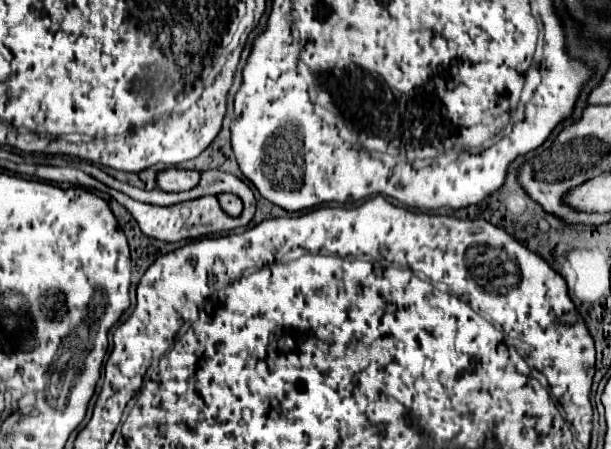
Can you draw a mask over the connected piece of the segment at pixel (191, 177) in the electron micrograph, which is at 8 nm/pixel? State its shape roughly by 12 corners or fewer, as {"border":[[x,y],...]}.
{"border":[[170,168],[158,174],[164,192],[192,190],[200,172]]}

